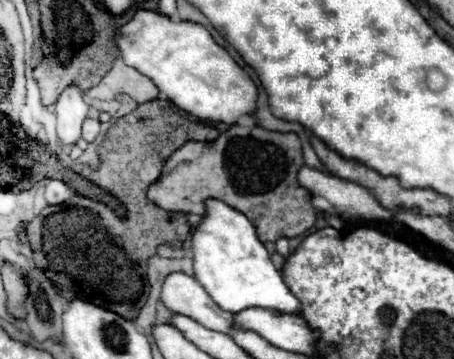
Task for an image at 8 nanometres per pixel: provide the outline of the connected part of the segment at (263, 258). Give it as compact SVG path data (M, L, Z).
M214 197L204 201L204 207L206 215L192 233L194 277L214 299L214 303L230 313L242 311L246 307L298 313L300 301L290 293L290 289L282 281L280 271L272 265L270 255L264 243L258 239L252 221L244 213L232 209L230 205L224 205L224 201L216 201Z

